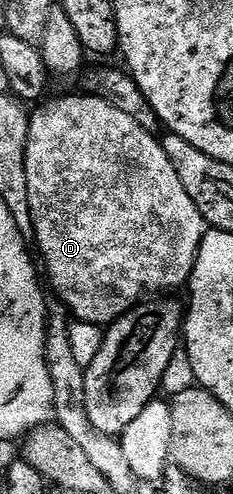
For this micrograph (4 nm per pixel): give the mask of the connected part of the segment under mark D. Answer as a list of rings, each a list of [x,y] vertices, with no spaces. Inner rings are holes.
[[[82,93],[82,94],[83,94],[83,95],[67,95],[67,96],[65,96],[65,97],[64,97],[64,99],[59,99],[59,100],[57,100],[57,101],[56,101],[56,103],[51,103],[51,104],[49,104],[49,105],[48,105],[48,107],[43,107],[43,108],[41,108],[41,109],[40,109],[40,111],[39,111],[39,112],[37,112],[37,113],[36,113],[36,115],[35,115],[35,112],[34,112],[34,114],[32,114],[32,115],[31,115],[31,116],[30,116],[30,119],[29,119],[29,133],[28,133],[28,134],[27,134],[27,144],[26,144],[26,145],[25,145],[25,181],[26,181],[26,182],[27,182],[27,184],[28,184],[28,185],[29,185],[29,209],[30,209],[30,210],[31,210],[31,220],[32,220],[32,221],[33,221],[33,229],[34,229],[34,230],[35,230],[35,233],[34,233],[34,236],[33,236],[33,243],[34,243],[34,242],[35,242],[35,243],[36,243],[36,245],[37,245],[37,246],[39,246],[39,255],[40,255],[40,256],[39,256],[39,255],[38,255],[38,258],[39,258],[39,259],[40,259],[40,260],[41,260],[41,263],[42,263],[42,259],[41,259],[41,258],[43,258],[43,263],[44,263],[44,265],[45,265],[45,266],[47,266],[47,275],[48,275],[48,277],[49,277],[49,278],[51,278],[51,287],[52,287],[52,289],[53,289],[53,290],[55,290],[55,291],[56,291],[56,293],[57,293],[57,294],[59,294],[59,295],[60,295],[60,296],[59,296],[59,295],[56,295],[56,296],[58,296],[58,298],[59,298],[59,299],[60,299],[60,300],[61,300],[61,302],[62,302],[62,304],[63,304],[63,306],[64,306],[64,307],[66,307],[66,308],[67,308],[67,310],[68,310],[68,312],[70,312],[70,314],[71,314],[71,315],[72,315],[72,316],[74,316],[74,318],[75,318],[75,319],[76,319],[76,320],[78,320],[78,322],[80,322],[80,323],[98,323],[98,324],[100,324],[100,325],[110,325],[110,324],[112,324],[112,323],[114,323],[114,322],[115,322],[115,320],[116,320],[116,319],[120,319],[120,318],[121,318],[121,317],[122,317],[122,316],[123,316],[123,314],[124,314],[124,313],[126,313],[126,312],[127,312],[127,311],[132,311],[132,309],[133,309],[133,308],[135,308],[135,307],[138,307],[138,306],[140,306],[140,304],[142,304],[142,303],[143,303],[143,302],[144,302],[144,300],[146,300],[146,299],[147,299],[147,298],[148,298],[148,297],[159,297],[159,296],[162,296],[162,295],[159,295],[159,294],[161,294],[161,293],[162,293],[162,291],[175,291],[175,290],[177,290],[177,289],[178,289],[178,287],[183,287],[183,288],[186,288],[186,287],[187,287],[187,286],[188,286],[188,283],[189,283],[189,280],[190,280],[190,278],[191,278],[191,271],[192,271],[192,270],[193,270],[193,268],[194,268],[194,267],[195,267],[195,258],[196,258],[196,257],[197,257],[197,253],[198,253],[198,252],[199,252],[199,246],[200,246],[200,245],[201,245],[201,241],[202,241],[202,240],[203,240],[203,232],[204,232],[204,230],[205,230],[205,224],[204,224],[204,222],[203,222],[203,214],[201,214],[201,212],[199,212],[199,210],[198,210],[198,209],[197,209],[197,205],[193,205],[193,197],[189,197],[189,193],[185,193],[185,185],[181,185],[181,177],[180,177],[180,176],[179,176],[179,174],[178,174],[178,173],[177,173],[177,169],[173,169],[173,165],[172,165],[172,164],[171,164],[171,162],[170,162],[170,161],[169,161],[169,157],[168,157],[168,156],[167,156],[167,154],[166,154],[166,153],[165,153],[165,149],[164,149],[164,148],[163,148],[163,144],[162,144],[162,142],[160,142],[160,140],[159,140],[159,139],[158,139],[158,138],[156,138],[156,139],[154,139],[154,138],[155,138],[155,137],[156,137],[156,136],[155,136],[155,135],[154,135],[154,134],[152,134],[152,132],[149,132],[149,131],[147,131],[147,130],[145,130],[145,129],[144,129],[144,128],[143,128],[143,127],[142,127],[142,126],[141,126],[141,125],[137,125],[137,121],[133,121],[133,117],[129,117],[129,116],[128,116],[128,115],[126,115],[126,114],[125,114],[125,113],[121,113],[121,109],[113,109],[113,105],[109,105],[109,101],[105,101],[105,100],[104,100],[104,99],[99,99],[99,98],[97,98],[97,96],[96,96],[96,95],[92,95],[92,94],[90,94],[90,93]]]

